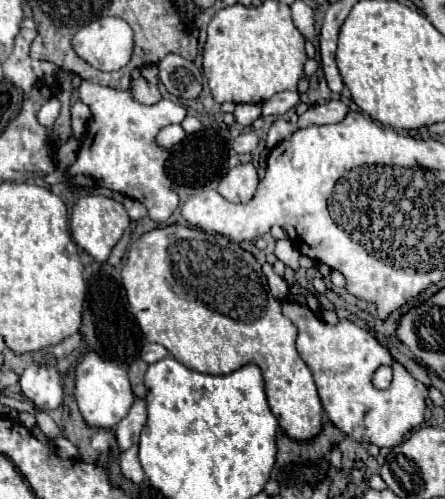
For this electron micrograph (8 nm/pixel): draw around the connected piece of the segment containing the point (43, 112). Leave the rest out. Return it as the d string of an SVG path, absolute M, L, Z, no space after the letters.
M50 99L48 103L44 103L42 109L40 109L40 113L38 113L38 117L42 119L42 123L48 123L46 117L58 117L58 115L60 115L60 101L58 99Z

